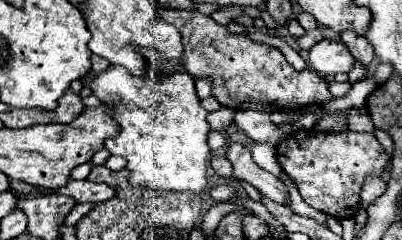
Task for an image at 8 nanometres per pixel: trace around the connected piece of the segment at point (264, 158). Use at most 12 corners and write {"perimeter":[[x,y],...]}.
{"perimeter":[[247,144],[253,160],[275,178],[281,166],[277,164],[275,150],[271,146]]}

